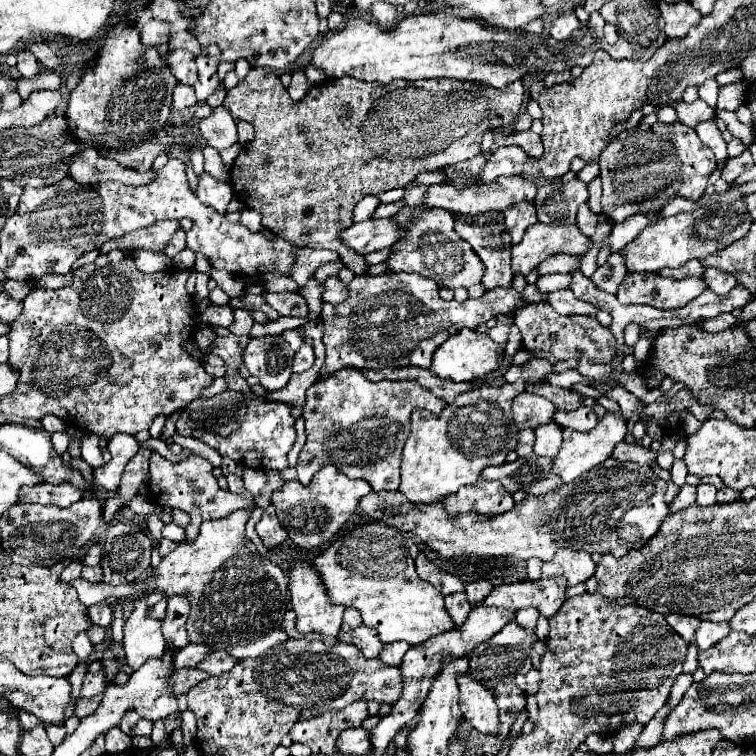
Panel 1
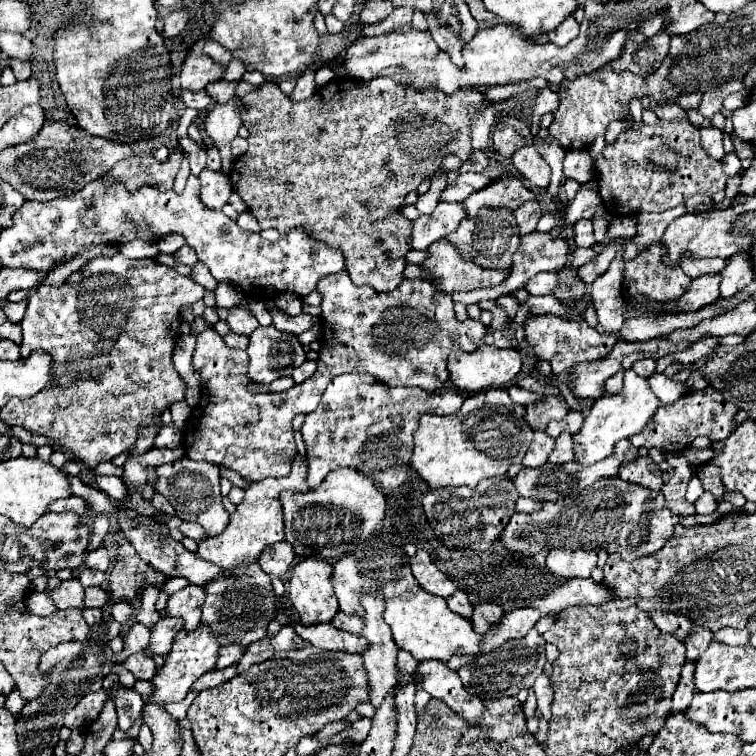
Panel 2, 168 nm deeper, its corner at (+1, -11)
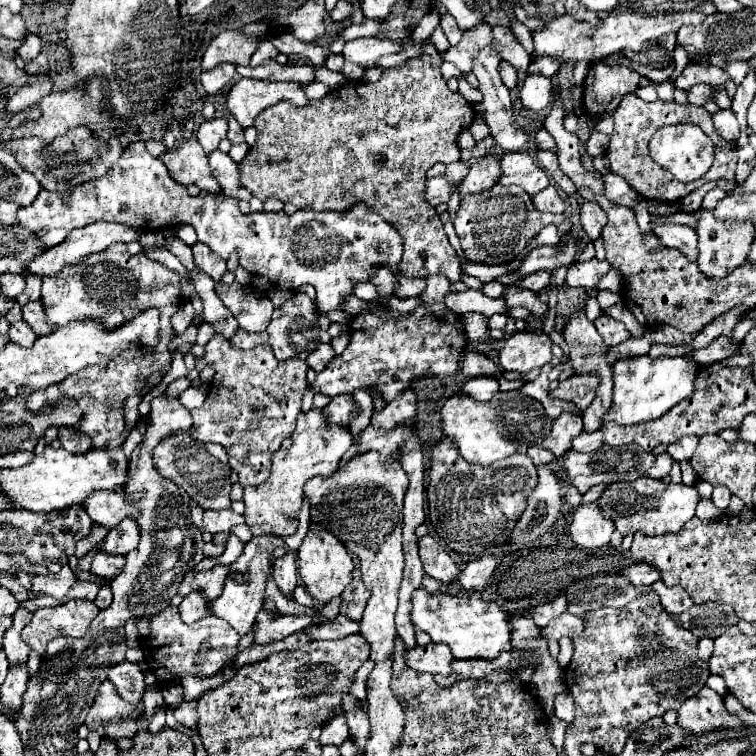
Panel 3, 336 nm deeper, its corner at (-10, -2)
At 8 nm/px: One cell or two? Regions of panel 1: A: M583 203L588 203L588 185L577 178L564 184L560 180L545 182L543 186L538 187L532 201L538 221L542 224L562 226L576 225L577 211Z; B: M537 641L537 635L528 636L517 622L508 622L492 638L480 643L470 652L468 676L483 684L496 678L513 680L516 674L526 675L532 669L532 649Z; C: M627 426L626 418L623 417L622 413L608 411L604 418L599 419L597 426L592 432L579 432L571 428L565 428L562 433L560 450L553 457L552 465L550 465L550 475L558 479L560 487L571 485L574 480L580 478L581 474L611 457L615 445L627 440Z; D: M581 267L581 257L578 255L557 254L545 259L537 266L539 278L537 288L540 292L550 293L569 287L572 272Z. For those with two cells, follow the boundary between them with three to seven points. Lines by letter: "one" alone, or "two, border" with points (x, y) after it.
A: one
B: one
C: one
D: two, border (571, 273), (555, 272), (539, 275)

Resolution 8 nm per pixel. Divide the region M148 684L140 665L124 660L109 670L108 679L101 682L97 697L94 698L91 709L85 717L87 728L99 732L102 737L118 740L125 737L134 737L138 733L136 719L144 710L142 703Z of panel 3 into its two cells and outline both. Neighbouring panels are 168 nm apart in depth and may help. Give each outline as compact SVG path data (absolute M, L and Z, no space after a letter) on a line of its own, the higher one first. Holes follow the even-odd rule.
M124 660L109 670L108 680L115 686L117 693L130 704L142 703L148 684L140 665Z
M107 679L101 682L97 697L85 717L87 728L99 732L102 737L118 740L134 737L138 733L136 719L144 710L144 703L130 704L117 693Z

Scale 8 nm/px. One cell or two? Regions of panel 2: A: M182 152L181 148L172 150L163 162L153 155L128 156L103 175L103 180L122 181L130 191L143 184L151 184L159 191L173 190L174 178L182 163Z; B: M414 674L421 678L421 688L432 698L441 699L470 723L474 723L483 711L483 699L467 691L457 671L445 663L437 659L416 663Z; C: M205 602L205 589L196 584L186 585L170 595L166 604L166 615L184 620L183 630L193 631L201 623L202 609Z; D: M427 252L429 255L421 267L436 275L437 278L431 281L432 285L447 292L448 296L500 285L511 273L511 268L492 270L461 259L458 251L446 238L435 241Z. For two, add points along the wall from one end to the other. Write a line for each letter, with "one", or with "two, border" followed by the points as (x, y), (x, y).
A: one
B: one
C: one
D: one

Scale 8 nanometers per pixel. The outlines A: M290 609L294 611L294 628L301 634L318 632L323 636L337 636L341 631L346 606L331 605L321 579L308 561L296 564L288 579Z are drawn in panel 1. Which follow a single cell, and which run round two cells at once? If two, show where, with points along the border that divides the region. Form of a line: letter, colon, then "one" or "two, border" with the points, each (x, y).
A: one

